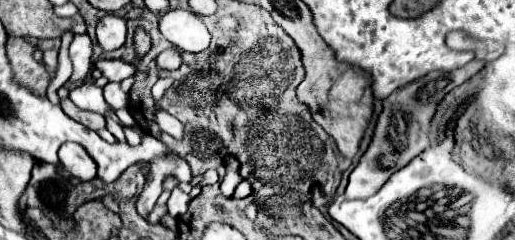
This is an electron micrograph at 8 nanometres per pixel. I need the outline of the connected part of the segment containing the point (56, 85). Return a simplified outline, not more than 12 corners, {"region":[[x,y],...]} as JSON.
{"region":[[74,34],[61,37],[58,67],[51,80],[47,97],[53,105],[61,99],[57,90],[64,86],[73,72],[68,54]]}

